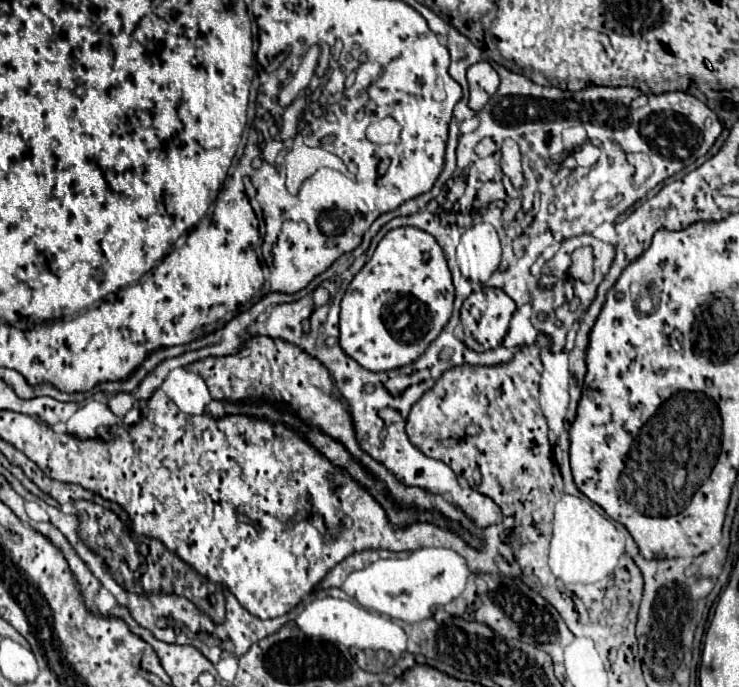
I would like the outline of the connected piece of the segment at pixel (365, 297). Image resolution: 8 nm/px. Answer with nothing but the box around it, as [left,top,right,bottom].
[339,228,453,372]

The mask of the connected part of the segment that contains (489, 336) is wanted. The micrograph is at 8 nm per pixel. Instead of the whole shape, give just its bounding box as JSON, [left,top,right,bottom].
[461,288,515,352]

